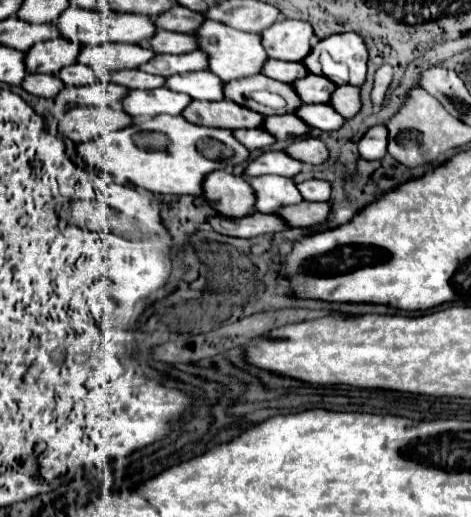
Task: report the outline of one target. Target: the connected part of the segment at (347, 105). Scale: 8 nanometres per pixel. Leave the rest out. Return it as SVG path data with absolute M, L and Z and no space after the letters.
M342 85L342 87L336 87L336 91L332 93L332 99L330 99L330 105L346 119L352 119L358 111L360 111L360 87L354 87L354 85Z

